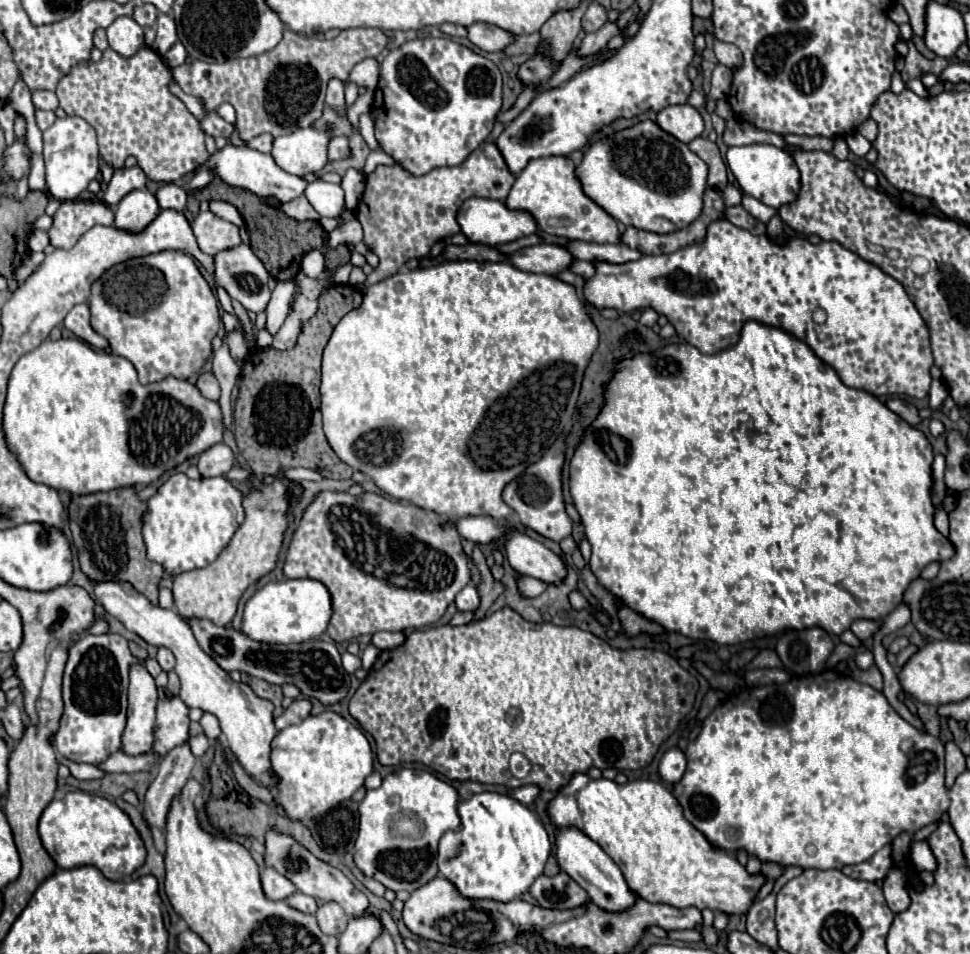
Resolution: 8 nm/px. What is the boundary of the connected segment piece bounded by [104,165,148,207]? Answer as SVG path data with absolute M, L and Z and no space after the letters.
M138 165L114 169L114 175L112 175L112 179L104 191L104 203L108 203L110 207L118 205L118 201L126 193L130 193L134 189L144 189L146 181L148 181L148 177L144 175L144 171Z

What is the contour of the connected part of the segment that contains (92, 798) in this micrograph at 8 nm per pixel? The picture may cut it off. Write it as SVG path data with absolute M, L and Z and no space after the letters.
M70 791L52 799L42 811L38 833L44 849L60 869L94 865L106 879L120 881L130 877L146 859L142 839L132 827L128 815L112 801L98 795L88 795L84 791Z

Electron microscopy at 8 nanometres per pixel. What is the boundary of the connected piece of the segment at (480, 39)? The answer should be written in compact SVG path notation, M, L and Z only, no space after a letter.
M474 23L468 27L468 39L482 51L496 53L496 51L504 51L508 45L512 45L516 41L516 35L512 35L510 31L504 31L502 27L496 27L496 25Z

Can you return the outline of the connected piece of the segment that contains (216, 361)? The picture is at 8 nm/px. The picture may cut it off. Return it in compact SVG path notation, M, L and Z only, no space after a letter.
M224 339L224 347L218 349L218 351L214 351L214 355L212 355L212 371L214 371L214 377L216 377L218 383L220 383L220 389L222 389L222 395L220 395L220 401L218 401L218 403L220 403L220 407L222 407L224 425L230 427L230 423L232 423L230 391L232 391L232 387L238 383L240 365L230 357L226 339Z

